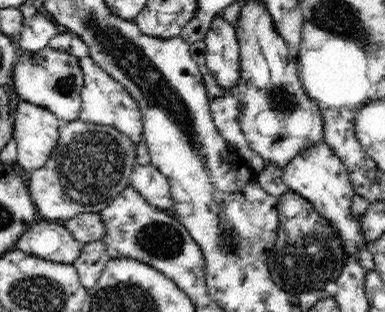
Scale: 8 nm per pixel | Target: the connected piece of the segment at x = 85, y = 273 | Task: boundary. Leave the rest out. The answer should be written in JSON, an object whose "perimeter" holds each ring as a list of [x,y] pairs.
{"perimeter":[[[102,240],[82,245],[80,255],[72,262],[80,283],[87,289],[95,286],[110,256]]]}

